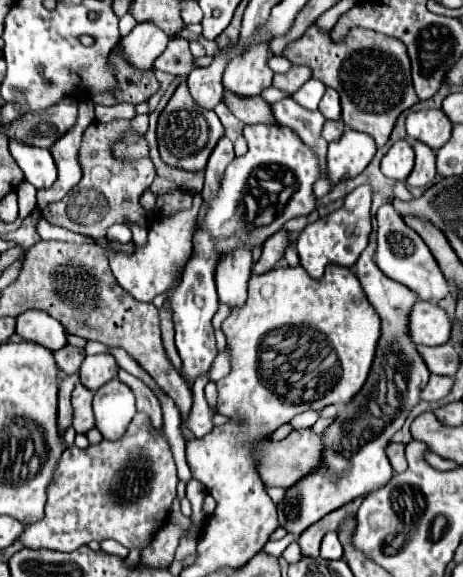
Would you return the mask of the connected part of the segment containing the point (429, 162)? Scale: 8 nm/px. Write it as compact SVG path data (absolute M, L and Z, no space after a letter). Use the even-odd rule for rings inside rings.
M410 140L414 152L416 152L416 166L410 172L410 176L406 178L408 186L426 186L434 180L436 176L436 152L430 150L426 144L422 142L414 142Z

